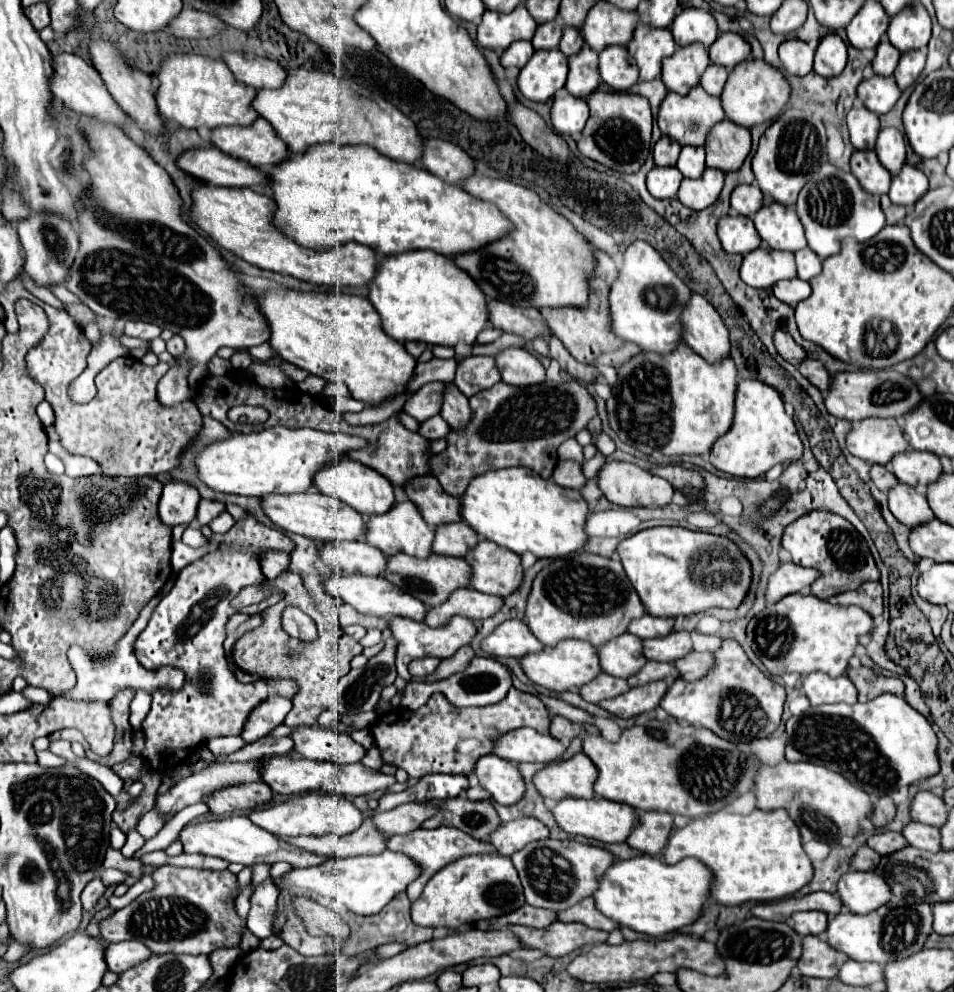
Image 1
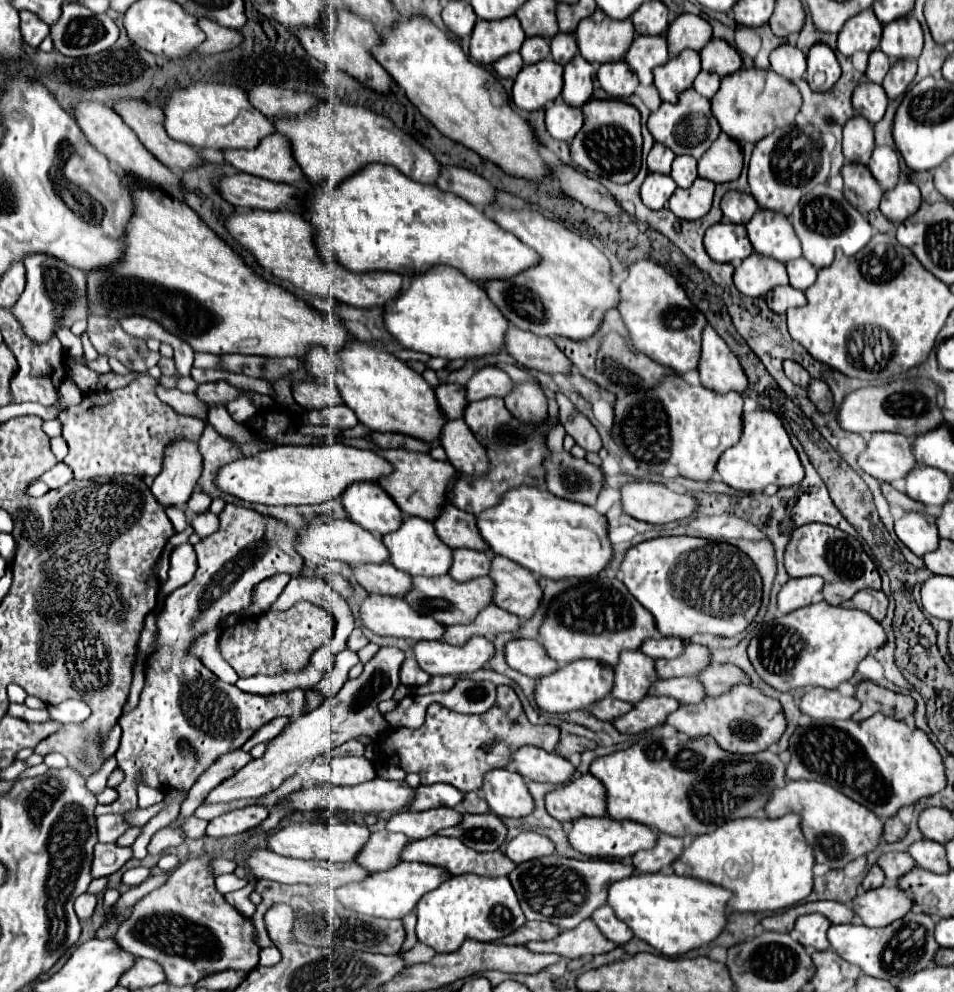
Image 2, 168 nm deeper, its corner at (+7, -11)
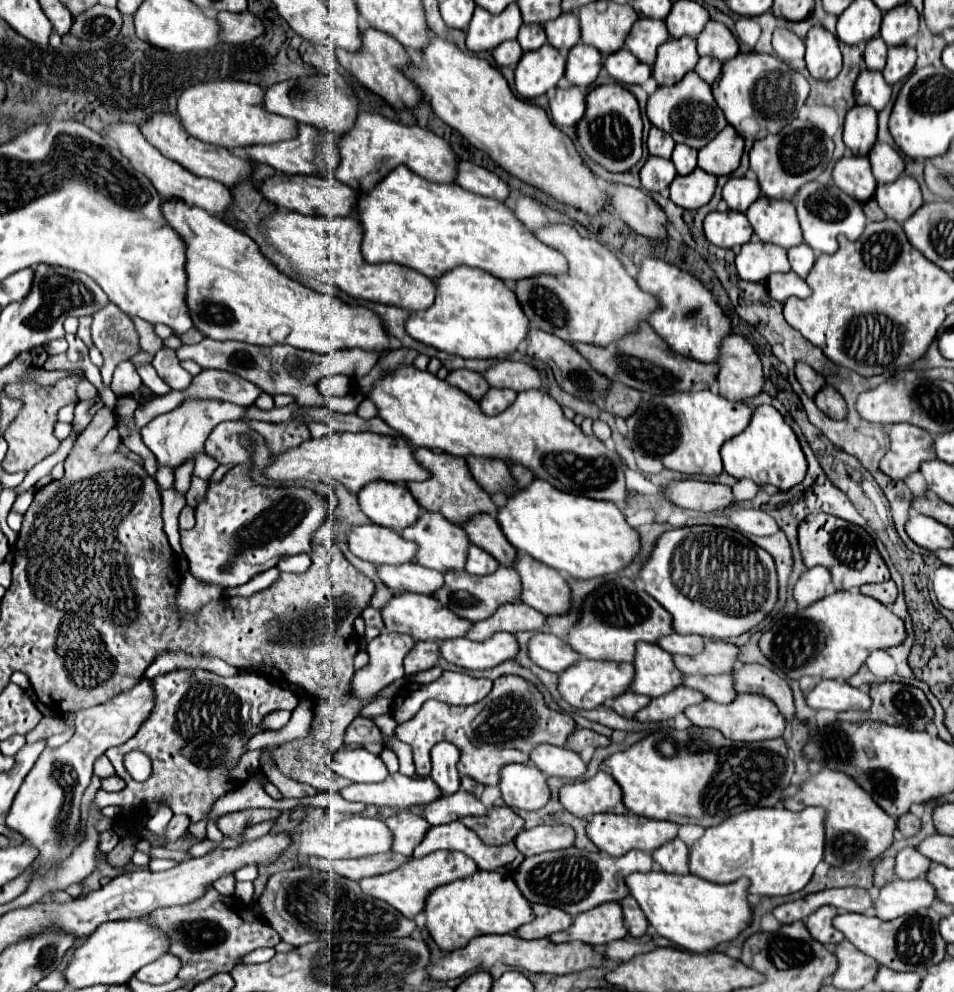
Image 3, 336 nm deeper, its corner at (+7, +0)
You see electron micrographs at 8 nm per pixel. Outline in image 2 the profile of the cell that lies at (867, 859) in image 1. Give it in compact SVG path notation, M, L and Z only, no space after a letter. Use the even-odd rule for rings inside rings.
M873 865L871 867L871 871L863 877L863 889L865 891L869 891L869 889L877 889L877 887L881 887L885 883L885 873L881 871L881 867L879 865Z

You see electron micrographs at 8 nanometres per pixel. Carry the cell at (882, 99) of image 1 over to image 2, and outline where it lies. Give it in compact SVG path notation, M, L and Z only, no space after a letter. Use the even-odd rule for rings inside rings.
M859 83L853 91L853 109L857 115L865 117L869 123L877 123L883 119L887 109L887 95L877 83Z

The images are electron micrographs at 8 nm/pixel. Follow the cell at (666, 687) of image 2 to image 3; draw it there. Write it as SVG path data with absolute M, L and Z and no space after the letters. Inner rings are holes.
M719 674L719 676L683 676L683 686L699 690L701 694L705 694L705 698L727 704L729 700L733 700L733 696L737 694L733 688L733 678L731 674Z

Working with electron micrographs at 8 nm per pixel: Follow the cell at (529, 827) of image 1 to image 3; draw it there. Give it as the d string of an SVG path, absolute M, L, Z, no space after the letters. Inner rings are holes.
M567 824L557 826L535 826L529 830L521 830L515 836L515 846L523 856L535 856L547 850L561 850L573 846L575 832Z

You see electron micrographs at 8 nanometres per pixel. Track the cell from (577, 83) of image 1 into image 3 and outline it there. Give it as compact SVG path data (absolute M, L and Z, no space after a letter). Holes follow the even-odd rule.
M579 42L573 50L569 50L565 78L569 80L571 86L589 88L595 82L601 70L601 64L603 64L601 52L597 52L597 48L593 46Z

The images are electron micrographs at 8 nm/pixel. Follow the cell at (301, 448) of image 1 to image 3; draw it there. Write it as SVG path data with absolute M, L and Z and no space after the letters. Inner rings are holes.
M331 432L323 438L309 438L303 444L289 448L275 456L275 460L263 468L263 476L273 482L283 480L303 480L303 482L323 482L333 486L335 482L341 482L349 492L359 492L363 484L369 484L373 480L385 480L395 484L405 484L413 480L425 480L429 478L429 472L421 468L413 460L413 448L407 444L403 436L391 438L381 436L373 432Z

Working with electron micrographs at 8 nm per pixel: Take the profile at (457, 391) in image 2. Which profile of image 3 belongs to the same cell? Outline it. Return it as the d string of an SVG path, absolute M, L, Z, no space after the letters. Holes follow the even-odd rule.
M453 370L449 372L449 376L445 378L451 386L463 390L467 396L471 396L473 400L481 400L481 396L489 390L489 384L485 382L485 378L477 372L471 370Z

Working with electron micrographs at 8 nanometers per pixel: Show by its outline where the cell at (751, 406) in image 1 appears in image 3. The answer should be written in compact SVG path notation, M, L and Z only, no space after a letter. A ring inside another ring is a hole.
M765 404L755 408L753 418L745 428L745 432L727 440L721 446L721 458L723 458L725 472L731 474L733 478L737 480L749 478L759 486L773 484L779 490L793 488L805 478L805 472L807 472L805 454L799 446L795 432L773 406L765 406Z

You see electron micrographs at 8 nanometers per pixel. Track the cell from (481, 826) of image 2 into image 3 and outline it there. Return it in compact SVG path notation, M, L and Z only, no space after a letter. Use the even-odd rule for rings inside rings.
M509 806L491 808L485 816L465 816L461 822L475 830L485 844L495 846L511 842L523 830L523 820Z

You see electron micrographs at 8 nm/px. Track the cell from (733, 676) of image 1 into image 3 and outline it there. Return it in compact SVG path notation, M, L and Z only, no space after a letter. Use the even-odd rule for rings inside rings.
M737 694L735 700L729 704L717 704L711 700L703 700L701 704L685 708L685 716L691 720L693 726L715 728L729 740L745 740L745 742L781 738L785 724L787 724L783 714L773 704L773 700L761 694Z

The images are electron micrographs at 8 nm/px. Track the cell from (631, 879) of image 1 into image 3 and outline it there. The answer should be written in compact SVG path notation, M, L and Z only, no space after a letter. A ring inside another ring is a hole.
M663 870L633 872L625 876L629 894L645 912L649 926L679 948L691 952L713 950L721 942L729 942L751 922L751 906L745 888L749 880L739 878L729 884L715 884L693 874L669 874Z

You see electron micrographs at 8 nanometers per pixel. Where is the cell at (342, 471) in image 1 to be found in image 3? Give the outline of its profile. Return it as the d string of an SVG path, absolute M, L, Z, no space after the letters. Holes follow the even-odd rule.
M375 480L365 484L357 494L359 506L371 522L393 530L407 528L421 514L421 506L413 500L403 484Z

